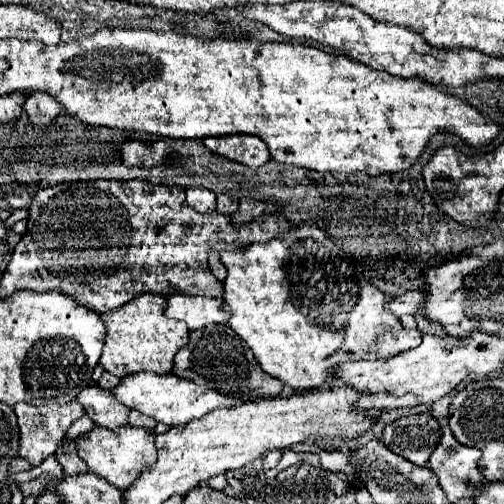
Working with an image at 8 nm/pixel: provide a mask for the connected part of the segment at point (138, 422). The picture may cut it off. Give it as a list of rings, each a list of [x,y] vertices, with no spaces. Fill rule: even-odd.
[[[131,412],[131,416],[129,416],[129,424],[133,424],[133,426],[141,426],[141,428],[147,428],[147,430],[155,430],[155,426],[157,426],[157,422],[153,422],[153,418],[143,416],[143,414],[137,414],[137,412]]]

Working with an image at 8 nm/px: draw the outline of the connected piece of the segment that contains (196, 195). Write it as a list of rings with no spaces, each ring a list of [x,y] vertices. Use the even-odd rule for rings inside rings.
[[[189,188],[187,204],[197,212],[213,212],[215,210],[215,194],[207,188]]]

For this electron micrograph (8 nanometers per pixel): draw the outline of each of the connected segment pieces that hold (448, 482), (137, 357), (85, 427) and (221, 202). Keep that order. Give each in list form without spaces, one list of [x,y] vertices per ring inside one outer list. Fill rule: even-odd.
[[[441,420],[441,432],[443,436],[439,446],[431,454],[429,468],[437,474],[439,484],[451,502],[457,502],[461,498],[471,498],[473,496],[471,486],[477,486],[477,490],[481,490],[481,486],[485,484],[481,472],[477,470],[477,460],[481,458],[481,450],[459,444],[445,420]]]
[[[141,294],[129,304],[103,314],[103,322],[107,326],[107,340],[99,364],[119,378],[143,370],[155,374],[171,374],[177,350],[189,342],[189,328],[185,326],[185,322],[167,318],[165,306],[165,296]]]
[[[81,416],[81,418],[75,420],[73,426],[69,428],[67,438],[69,438],[69,440],[75,440],[77,436],[81,436],[81,434],[85,434],[85,432],[91,432],[91,430],[93,430],[93,420],[89,420],[87,416]]]
[[[217,194],[217,210],[221,214],[233,214],[239,208],[239,200],[227,196],[227,194]]]

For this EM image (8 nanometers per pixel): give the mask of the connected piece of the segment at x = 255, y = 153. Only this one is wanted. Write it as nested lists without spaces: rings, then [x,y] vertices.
[[[249,134],[211,136],[211,138],[205,138],[203,144],[219,156],[251,168],[259,168],[265,162],[269,162],[269,148],[257,136],[249,136]]]

